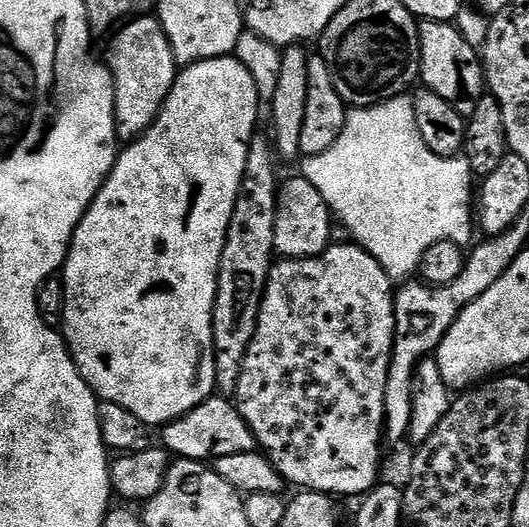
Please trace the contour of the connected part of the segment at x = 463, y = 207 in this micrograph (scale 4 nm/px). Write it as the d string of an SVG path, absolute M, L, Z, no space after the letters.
M408 96L392 97L390 101L384 101L382 105L354 108L346 116L343 135L339 135L339 139L335 139L335 144L327 147L327 151L323 151L323 155L304 158L300 165L300 176L307 178L319 191L319 195L323 195L330 213L339 222L340 228L342 225L353 236L350 238L360 245L361 248L366 249L380 263L383 271L390 279L398 279L397 277L405 277L401 279L412 278L409 276L414 276L417 273L417 264L419 259L423 259L423 251L427 251L427 247L431 247L434 243L450 241L462 247L469 247L469 244L473 241L473 231L475 233L475 209L473 206L475 201L474 178L469 175L464 175L465 177L449 177L453 173L452 167L449 166L452 164L446 158L435 155L431 151L431 147L427 147L427 143L423 143L423 135L419 135L419 127L415 123L415 107Z

